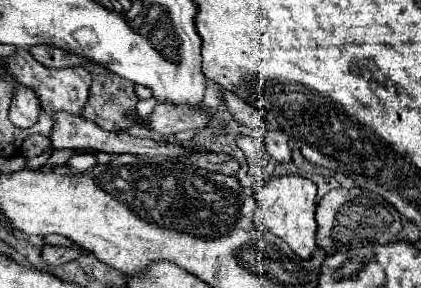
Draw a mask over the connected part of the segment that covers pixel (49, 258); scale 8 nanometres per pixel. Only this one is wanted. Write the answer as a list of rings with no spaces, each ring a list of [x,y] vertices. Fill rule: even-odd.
[[[46,245],[42,249],[42,257],[44,257],[44,261],[48,265],[64,265],[64,263],[74,261],[80,255],[82,255],[82,249],[76,249],[76,247],[52,247],[52,245]]]

